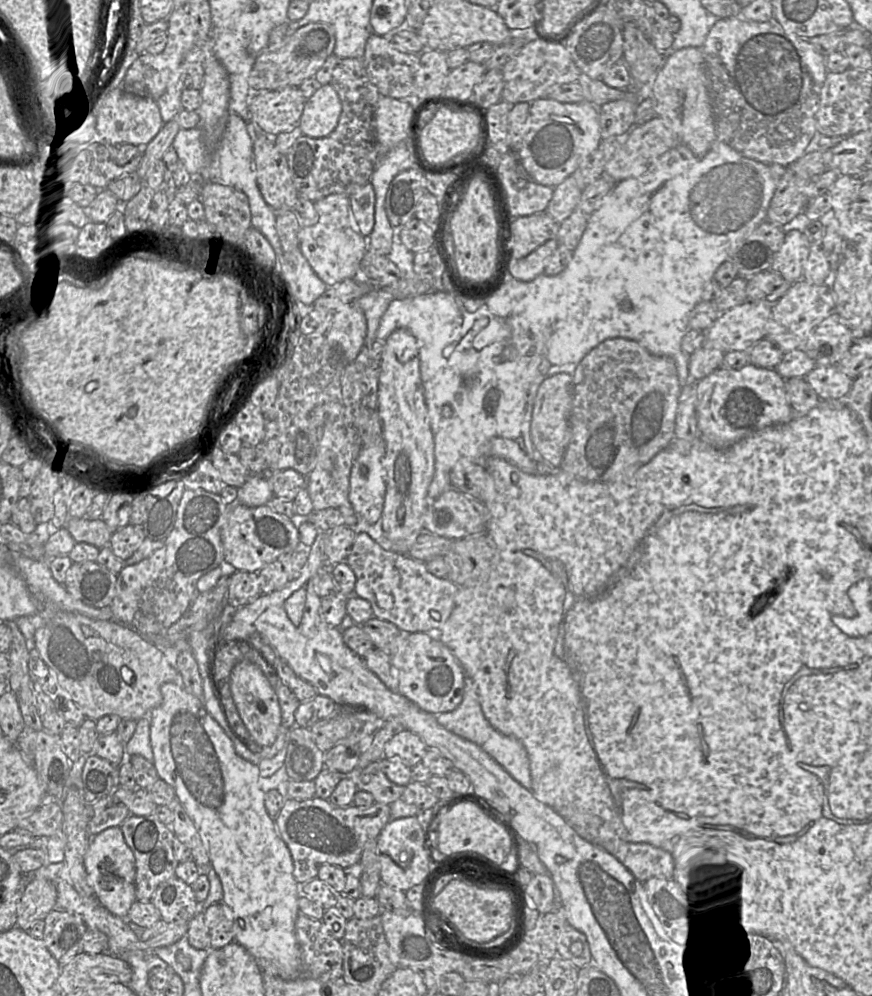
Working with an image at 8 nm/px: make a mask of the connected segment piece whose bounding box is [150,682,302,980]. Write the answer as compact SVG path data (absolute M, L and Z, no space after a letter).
M173 682L161 686L162 703L151 712L150 743L153 750L153 764L160 779L170 785L177 801L183 806L188 816L202 835L210 857L210 865L217 873L223 887L222 902L230 909L233 917L234 941L243 946L257 961L261 973L265 972L284 980L294 980L302 975L301 950L295 935L295 922L299 915L298 900L301 895L301 886L293 876L293 860L291 853L281 838L274 818L270 817L265 808L265 792L259 787L260 772L258 766L237 755L230 738L221 726L208 713L200 699L186 691L182 685Z

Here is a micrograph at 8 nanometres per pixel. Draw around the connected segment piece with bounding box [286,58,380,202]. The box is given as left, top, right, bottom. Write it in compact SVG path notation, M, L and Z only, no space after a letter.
M340 59L333 70L330 85L337 92L342 104L337 127L324 138L301 135L286 153L299 196L304 196L313 202L330 194L349 195L370 182L379 160L379 144L374 132L374 112L380 94L370 81L364 60Z

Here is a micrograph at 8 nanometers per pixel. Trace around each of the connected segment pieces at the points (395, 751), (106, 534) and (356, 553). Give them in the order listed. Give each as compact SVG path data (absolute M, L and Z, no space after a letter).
M403 729L395 734L384 747L384 757L399 757L406 765L413 767L421 763L428 747L414 732Z
M69 518L65 524L76 543L88 543L98 548L109 545L112 531L103 519Z
M368 532L357 534L345 562L356 576L354 595L370 603L375 618L394 624L402 632L436 634L453 611L459 591L456 584L431 574L424 562L383 549Z

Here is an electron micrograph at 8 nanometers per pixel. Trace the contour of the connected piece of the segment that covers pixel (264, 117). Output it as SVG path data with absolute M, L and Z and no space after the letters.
M285 87L283 89L277 89L277 90L270 91L270 92L261 92L261 93L255 95L255 96L252 96L252 97L250 97L250 88L249 88L249 110L250 110L251 120L253 122L257 123L257 125L260 126L260 128L264 132L266 132L268 135L276 136L281 132L285 132L285 131L291 130L294 127L296 127L299 123L301 114L303 112L305 102L306 102L306 99L303 97L303 95L302 95L302 93L301 93L301 91L298 87Z

